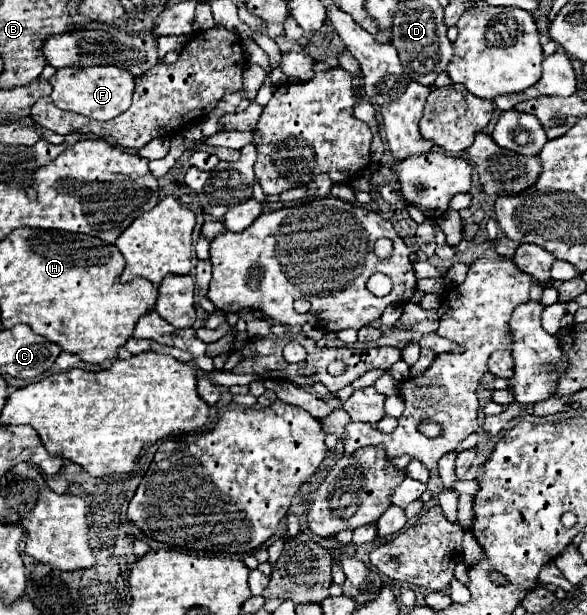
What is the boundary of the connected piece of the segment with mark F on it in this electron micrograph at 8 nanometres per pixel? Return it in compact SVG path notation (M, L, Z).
M91 66L91 68L61 68L49 80L53 86L51 98L57 108L83 114L93 120L111 120L125 112L133 96L133 74L117 66Z

